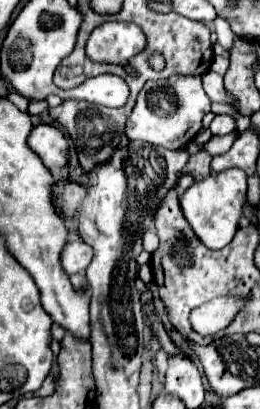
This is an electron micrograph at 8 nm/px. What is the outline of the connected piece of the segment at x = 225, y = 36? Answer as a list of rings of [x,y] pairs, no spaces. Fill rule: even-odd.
[[[217,18],[215,24],[213,24],[213,28],[215,28],[215,32],[217,32],[217,42],[219,42],[221,48],[225,50],[225,54],[229,54],[229,48],[231,48],[231,44],[233,44],[233,32],[231,32],[229,24],[223,22],[221,18]]]

